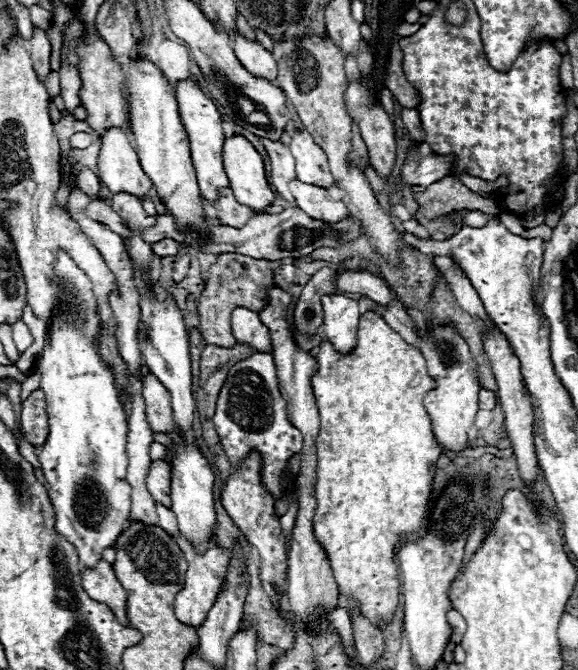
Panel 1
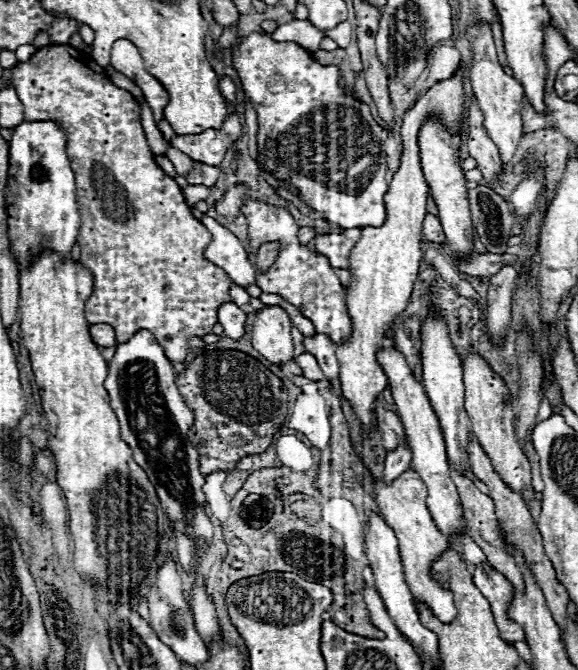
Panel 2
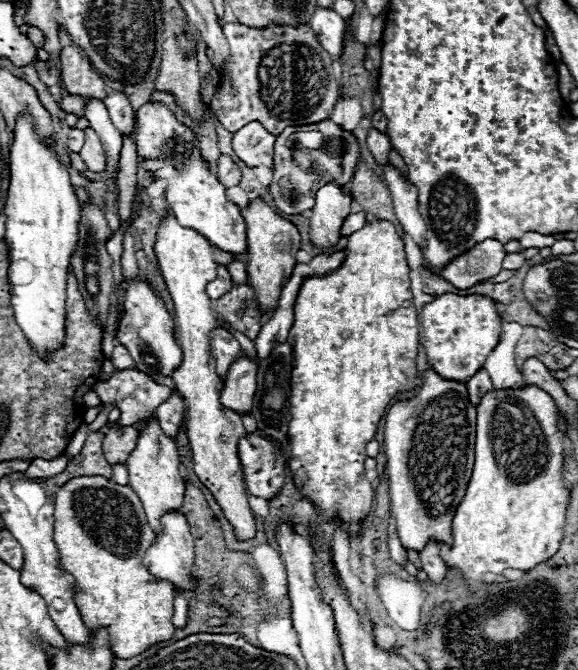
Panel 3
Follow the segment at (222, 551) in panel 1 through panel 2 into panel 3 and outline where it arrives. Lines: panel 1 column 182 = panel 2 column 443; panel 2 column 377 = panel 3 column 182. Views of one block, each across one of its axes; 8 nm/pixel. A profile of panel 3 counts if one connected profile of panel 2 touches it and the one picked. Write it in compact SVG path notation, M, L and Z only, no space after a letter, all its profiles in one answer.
M150 418L146 422L146 428L140 430L138 434L138 442L136 448L132 450L132 454L126 460L126 470L128 470L128 484L134 488L134 492L140 496L142 504L144 504L144 512L148 518L148 524L154 528L154 532L160 532L160 516L166 510L180 510L182 502L184 502L184 492L186 492L186 484L184 478L178 472L178 444L174 438L168 438L158 422L154 418Z

